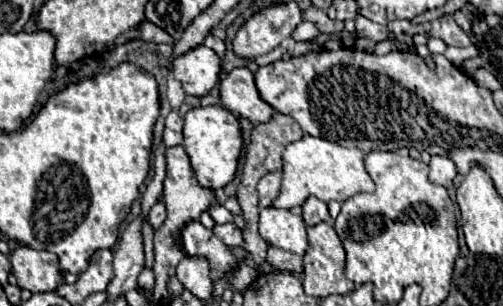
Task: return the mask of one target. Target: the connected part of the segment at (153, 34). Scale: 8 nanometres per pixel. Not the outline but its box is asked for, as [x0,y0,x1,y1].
[139,20,173,44]

